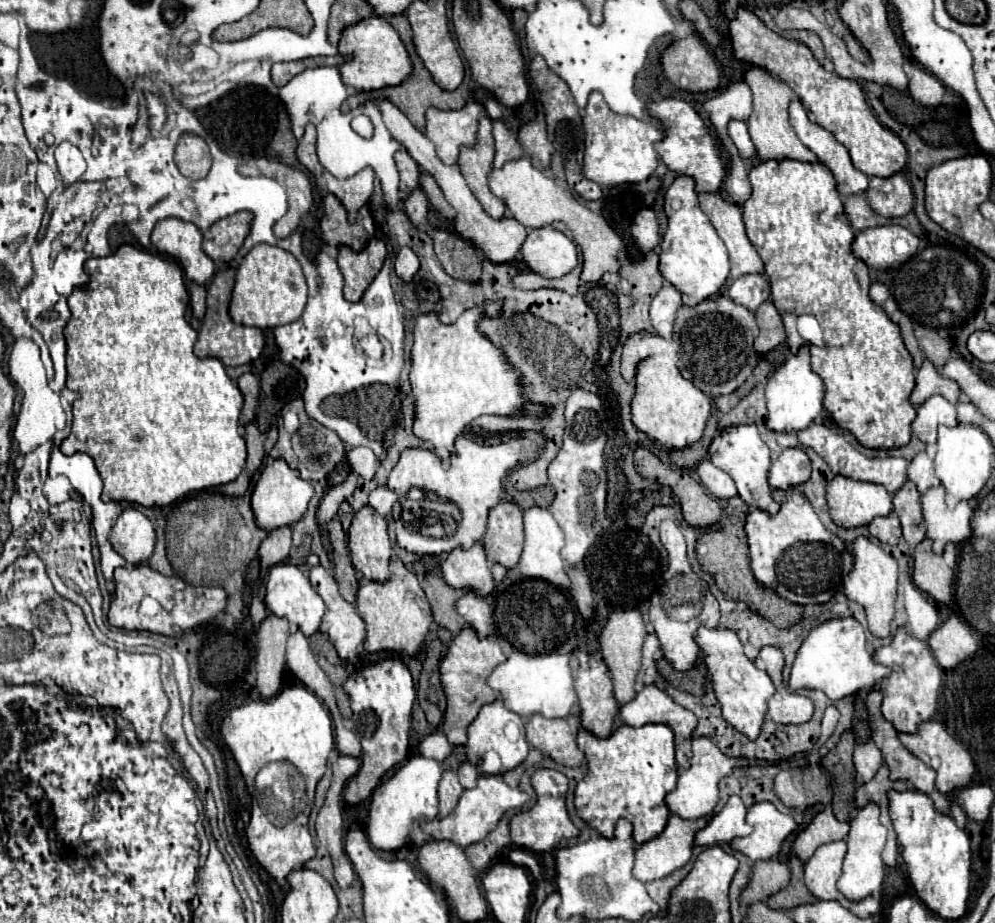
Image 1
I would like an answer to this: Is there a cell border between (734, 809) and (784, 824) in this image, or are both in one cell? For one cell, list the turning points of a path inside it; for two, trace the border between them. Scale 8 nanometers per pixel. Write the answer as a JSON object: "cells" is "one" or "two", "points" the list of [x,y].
{"cells":"two","points":[[728,846],[733,839],[746,837],[753,832],[753,827],[746,820],[748,808]]}

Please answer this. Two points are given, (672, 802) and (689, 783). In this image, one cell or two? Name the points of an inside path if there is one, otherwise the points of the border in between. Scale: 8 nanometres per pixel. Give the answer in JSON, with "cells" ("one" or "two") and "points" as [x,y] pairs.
{"cells":"one","points":[[683,794]]}

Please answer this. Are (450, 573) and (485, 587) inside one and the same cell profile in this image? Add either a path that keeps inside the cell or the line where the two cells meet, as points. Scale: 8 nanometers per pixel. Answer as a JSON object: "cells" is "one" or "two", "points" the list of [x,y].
{"cells":"one","points":[[467,580]]}

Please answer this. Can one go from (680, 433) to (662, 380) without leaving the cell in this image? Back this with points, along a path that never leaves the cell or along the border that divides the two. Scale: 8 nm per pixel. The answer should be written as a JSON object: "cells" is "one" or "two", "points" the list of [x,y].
{"cells":"one","points":[[674,407]]}

